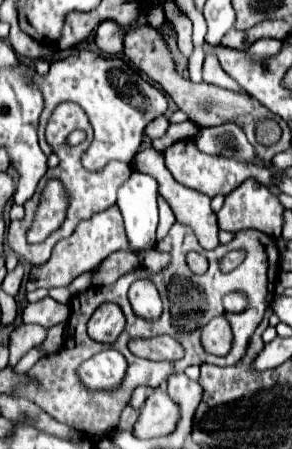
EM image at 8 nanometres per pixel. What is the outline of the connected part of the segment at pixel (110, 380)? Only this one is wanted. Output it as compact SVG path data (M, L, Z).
M119 352L95 354L77 370L81 382L91 390L117 390L127 374L127 362Z

